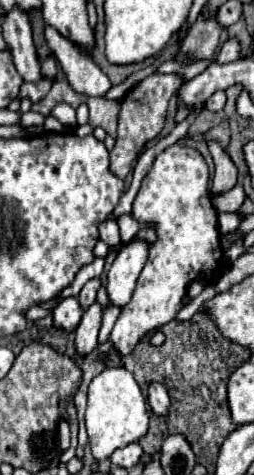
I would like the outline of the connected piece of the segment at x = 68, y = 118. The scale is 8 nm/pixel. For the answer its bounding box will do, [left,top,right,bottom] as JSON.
[51,102,77,125]

